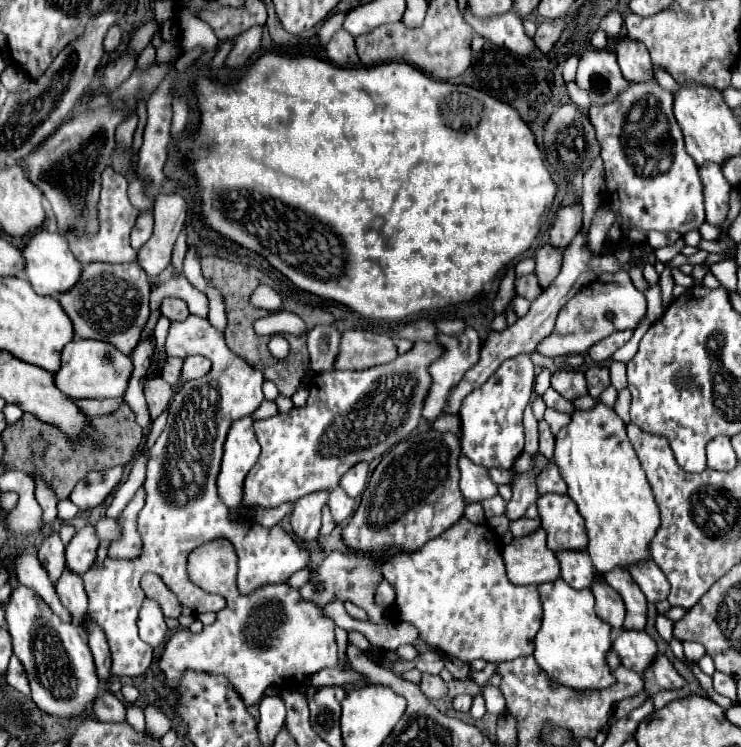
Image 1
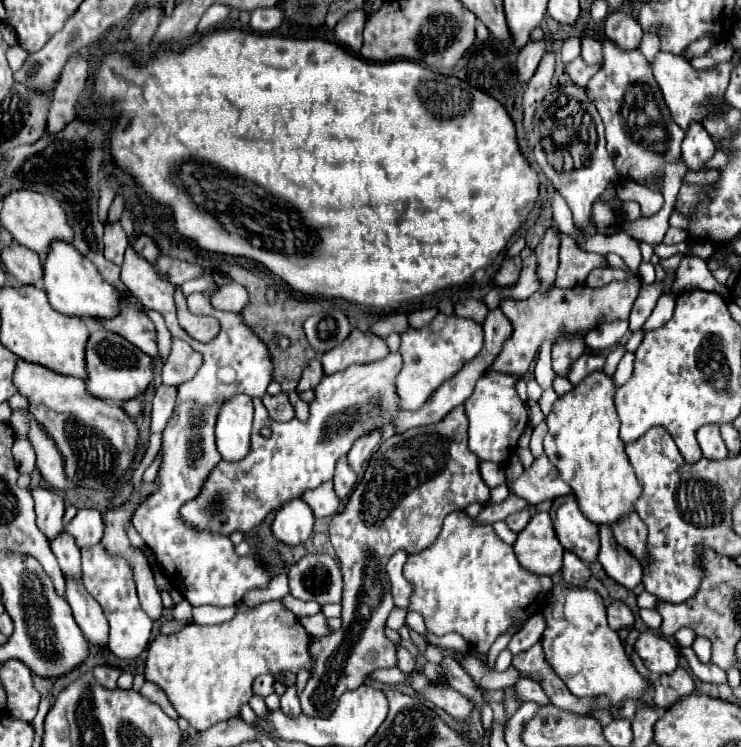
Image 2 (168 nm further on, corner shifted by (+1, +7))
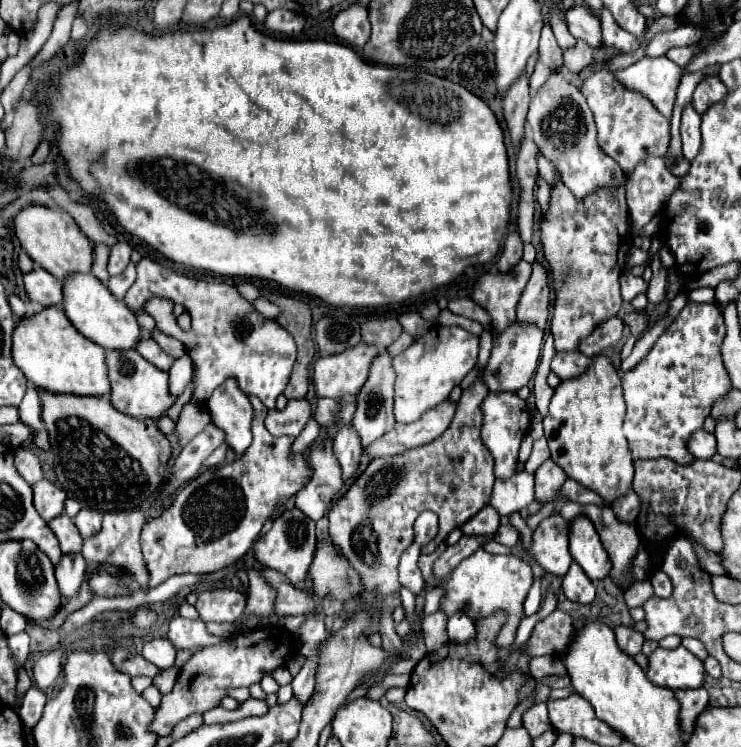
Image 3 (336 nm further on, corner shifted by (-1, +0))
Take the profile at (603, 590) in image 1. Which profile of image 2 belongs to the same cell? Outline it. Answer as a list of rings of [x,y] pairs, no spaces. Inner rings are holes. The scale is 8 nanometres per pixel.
[[[614,602],[608,610],[608,624],[612,630],[632,628],[634,626],[634,614],[624,602]]]

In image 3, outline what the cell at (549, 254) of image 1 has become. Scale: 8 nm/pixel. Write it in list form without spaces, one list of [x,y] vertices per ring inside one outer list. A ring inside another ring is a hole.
[[[520,261],[514,271],[484,273],[478,279],[478,285],[472,289],[472,299],[490,313],[494,333],[504,331],[504,327],[516,321],[516,307],[530,273],[532,265]]]

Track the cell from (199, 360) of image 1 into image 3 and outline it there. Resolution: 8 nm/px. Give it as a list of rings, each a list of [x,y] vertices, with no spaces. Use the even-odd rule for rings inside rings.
[[[152,331],[152,337],[156,339],[156,343],[170,355],[170,357],[174,357],[174,359],[180,359],[186,351],[184,351],[184,345],[178,341],[178,339],[174,339],[174,337],[170,337],[170,335],[164,335],[162,331]]]

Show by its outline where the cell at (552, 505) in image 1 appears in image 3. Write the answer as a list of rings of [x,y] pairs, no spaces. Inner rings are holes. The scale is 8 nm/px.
[[[578,515],[570,521],[570,553],[592,581],[600,581],[608,575],[608,555],[588,515]]]

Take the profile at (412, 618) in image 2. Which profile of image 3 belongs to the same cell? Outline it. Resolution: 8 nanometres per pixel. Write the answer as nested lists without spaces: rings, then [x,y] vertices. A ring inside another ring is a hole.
[[[436,589],[436,591],[428,591],[426,593],[426,601],[424,601],[424,615],[432,615],[438,611],[438,603],[440,603],[440,597],[442,597],[442,591]]]

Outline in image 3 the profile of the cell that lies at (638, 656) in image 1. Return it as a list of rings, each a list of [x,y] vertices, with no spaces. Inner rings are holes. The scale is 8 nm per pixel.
[[[682,645],[676,649],[658,647],[648,657],[646,673],[652,683],[668,689],[696,689],[706,677],[702,661]]]

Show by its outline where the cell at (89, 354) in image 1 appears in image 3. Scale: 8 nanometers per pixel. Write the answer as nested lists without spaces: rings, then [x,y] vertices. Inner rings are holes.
[[[134,349],[108,351],[106,367],[108,367],[108,379],[110,379],[110,401],[120,413],[126,413],[132,417],[156,419],[174,405],[176,399],[168,395],[168,373],[156,369],[152,363],[140,357],[140,353],[136,353]]]

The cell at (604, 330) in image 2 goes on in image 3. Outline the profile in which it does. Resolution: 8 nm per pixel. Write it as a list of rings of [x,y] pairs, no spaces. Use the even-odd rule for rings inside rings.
[[[618,317],[608,319],[608,323],[600,323],[600,327],[596,327],[596,331],[592,331],[592,335],[588,339],[584,339],[584,343],[580,343],[580,351],[588,357],[600,355],[602,351],[614,347],[624,331],[624,323]]]

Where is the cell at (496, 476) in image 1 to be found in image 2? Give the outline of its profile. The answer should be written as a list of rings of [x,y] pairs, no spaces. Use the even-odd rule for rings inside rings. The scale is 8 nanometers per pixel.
[[[548,456],[534,460],[530,470],[512,484],[516,496],[524,498],[528,504],[540,504],[544,500],[554,500],[566,494],[572,494],[572,488],[558,476],[558,470],[550,464]]]

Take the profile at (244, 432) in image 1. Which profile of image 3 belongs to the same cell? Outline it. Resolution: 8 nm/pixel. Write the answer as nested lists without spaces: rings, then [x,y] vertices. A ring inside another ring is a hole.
[[[234,379],[226,381],[208,399],[212,423],[226,433],[228,447],[242,455],[252,443],[252,417],[254,407],[250,399],[236,387]]]

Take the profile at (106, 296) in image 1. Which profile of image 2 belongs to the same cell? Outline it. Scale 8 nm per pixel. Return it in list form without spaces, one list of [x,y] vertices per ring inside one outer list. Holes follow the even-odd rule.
[[[130,298],[130,302],[120,302],[122,314],[112,320],[96,320],[98,326],[104,330],[116,332],[118,336],[126,338],[134,346],[138,346],[144,354],[158,358],[158,346],[156,346],[156,330],[152,320],[142,312],[142,306],[136,298]]]

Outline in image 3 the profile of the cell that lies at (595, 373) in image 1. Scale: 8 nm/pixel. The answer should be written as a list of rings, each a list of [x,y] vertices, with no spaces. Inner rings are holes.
[[[580,351],[572,353],[572,355],[554,355],[552,359],[552,371],[562,379],[572,379],[572,377],[578,377],[580,373],[586,371],[586,367],[590,367],[592,359],[582,355]]]

